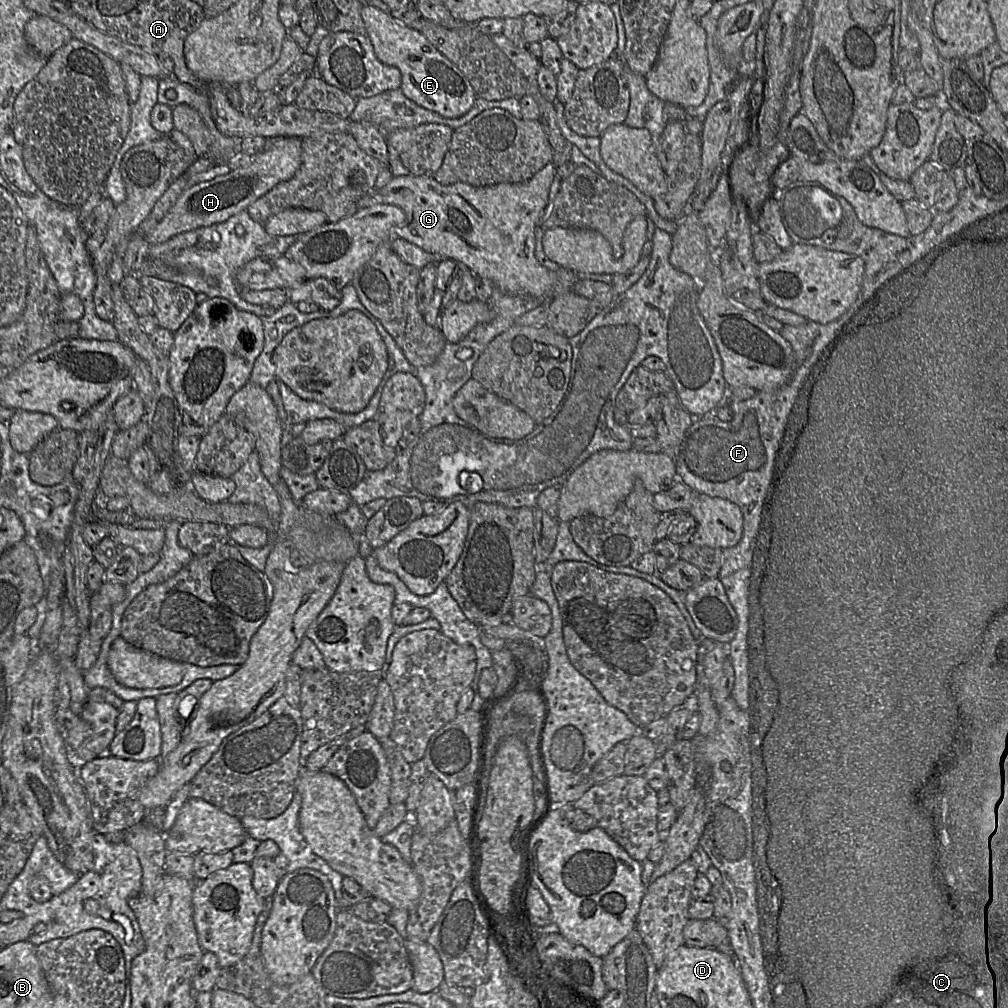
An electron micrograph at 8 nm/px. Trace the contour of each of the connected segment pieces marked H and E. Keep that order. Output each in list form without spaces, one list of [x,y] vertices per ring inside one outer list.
[[[289,136],[271,138],[275,139],[271,147],[254,155],[249,166],[200,182],[183,191],[163,219],[146,234],[146,239],[151,245],[166,242],[183,232],[224,222],[246,210],[250,204],[278,183],[291,179],[301,164],[301,138]]]
[[[364,5],[361,16],[375,55],[384,64],[399,68],[402,77],[399,88],[409,100],[445,118],[459,118],[472,108],[477,95],[466,76],[421,32],[375,6]]]

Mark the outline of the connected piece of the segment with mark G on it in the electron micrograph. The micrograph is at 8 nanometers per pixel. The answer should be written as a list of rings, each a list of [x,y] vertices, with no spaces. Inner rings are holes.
[[[552,162],[531,179],[520,183],[500,183],[475,187],[466,183],[442,185],[433,176],[416,176],[410,173],[396,176],[383,188],[372,189],[358,201],[359,209],[376,204],[395,205],[406,215],[405,222],[394,227],[394,236],[417,245],[426,252],[443,259],[461,262],[476,276],[490,279],[495,288],[504,294],[529,296],[550,302],[560,294],[573,290],[577,273],[567,270],[563,274],[553,272],[536,259],[535,229],[538,219],[548,203],[550,186],[556,176],[557,166]]]

